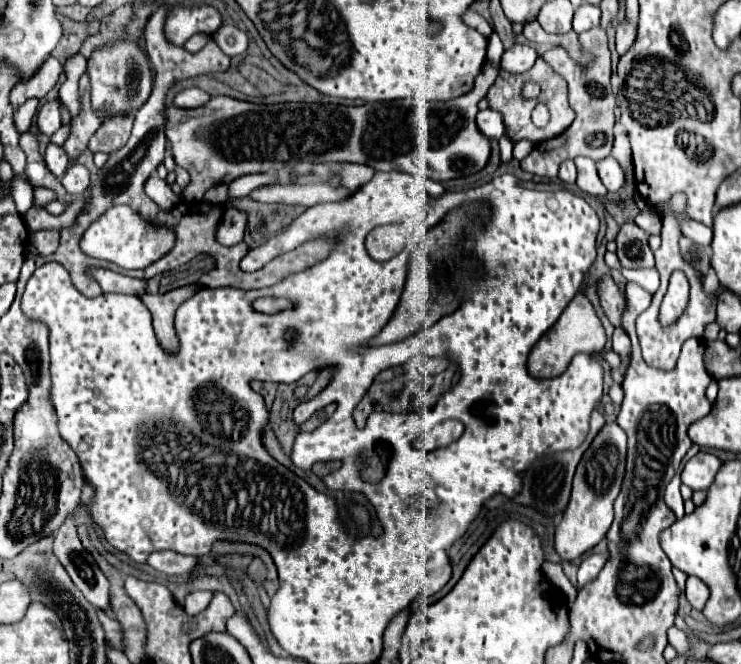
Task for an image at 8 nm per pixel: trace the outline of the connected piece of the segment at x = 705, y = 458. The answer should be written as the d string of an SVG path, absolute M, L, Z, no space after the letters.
M699 451L693 459L687 461L687 465L681 473L681 481L687 487L691 487L693 491L709 489L711 483L715 481L715 475L717 475L719 467L721 467L721 461L715 455Z

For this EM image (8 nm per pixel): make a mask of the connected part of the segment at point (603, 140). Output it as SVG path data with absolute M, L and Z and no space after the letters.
M593 27L579 35L581 49L587 49L587 53L593 57L593 65L573 65L573 59L565 49L553 47L549 49L543 59L569 83L569 103L573 111L577 113L575 121L569 129L565 129L559 137L553 137L549 141L543 141L535 145L535 149L521 161L521 169L541 175L541 177L555 177L561 161L575 159L579 155L591 157L595 161L605 159L611 153L613 147L613 123L615 123L615 95L611 91L611 57L607 47L607 35L601 27Z

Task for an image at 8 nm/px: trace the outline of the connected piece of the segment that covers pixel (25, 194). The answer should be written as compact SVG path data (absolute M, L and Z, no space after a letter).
M13 175L13 179L11 179L11 197L17 205L17 211L21 215L25 215L25 211L33 205L33 187L21 175Z

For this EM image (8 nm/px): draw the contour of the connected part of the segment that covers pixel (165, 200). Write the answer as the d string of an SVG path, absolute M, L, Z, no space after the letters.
M153 173L149 177L149 181L145 183L145 193L157 203L161 205L161 209L169 209L169 207L175 207L181 199L171 191L171 187L157 177L157 173Z

